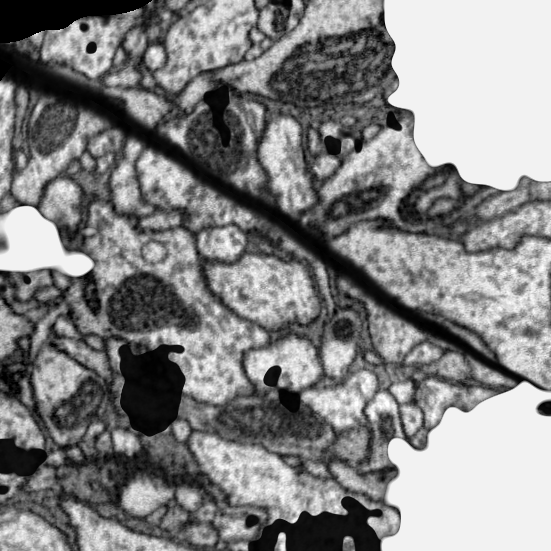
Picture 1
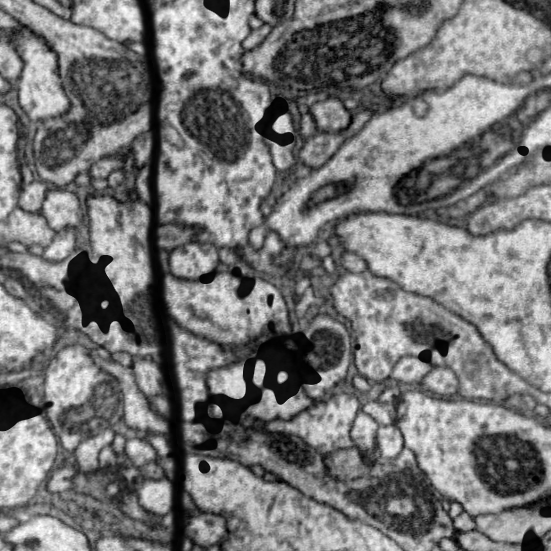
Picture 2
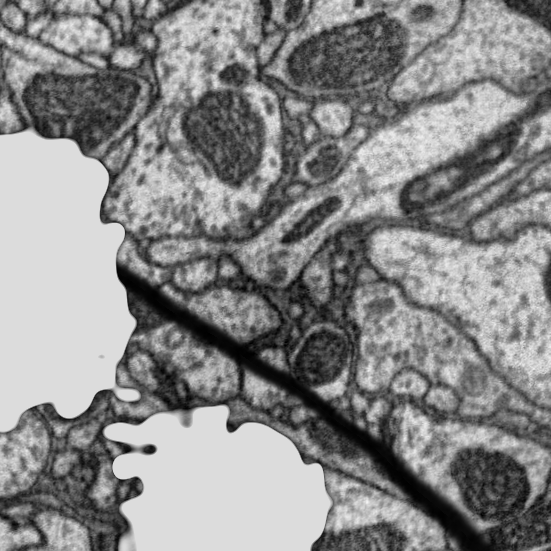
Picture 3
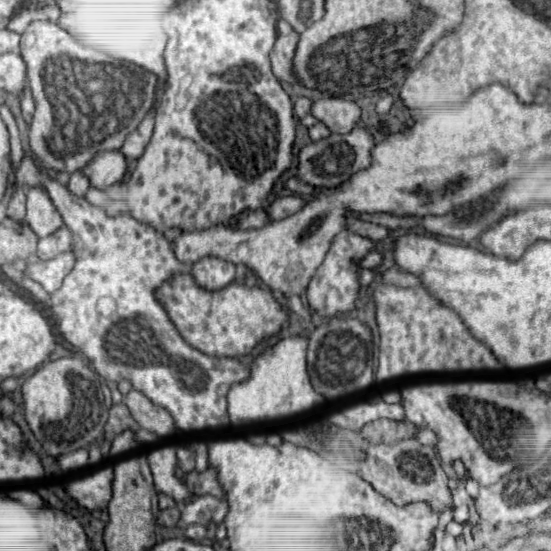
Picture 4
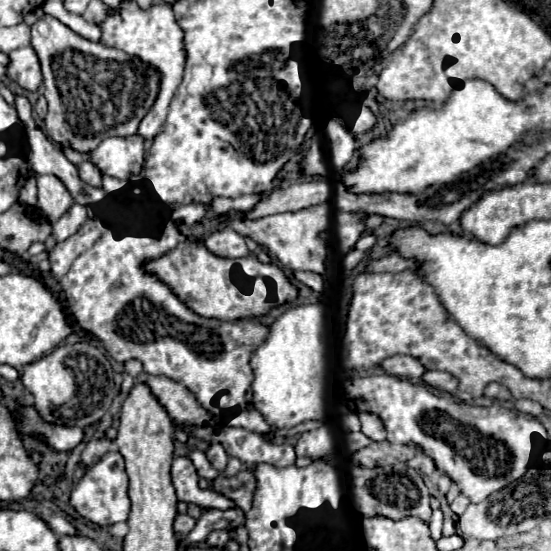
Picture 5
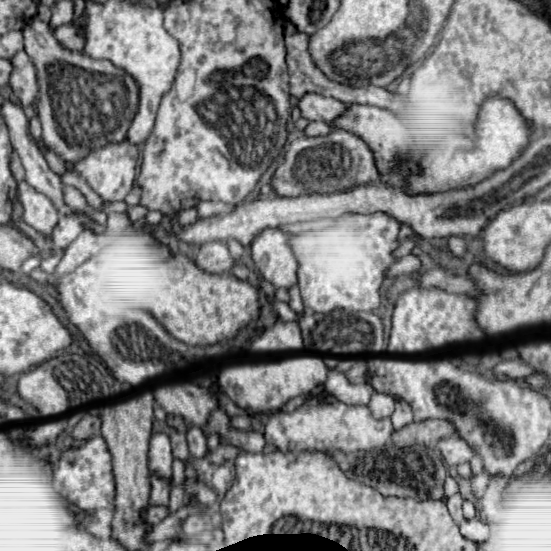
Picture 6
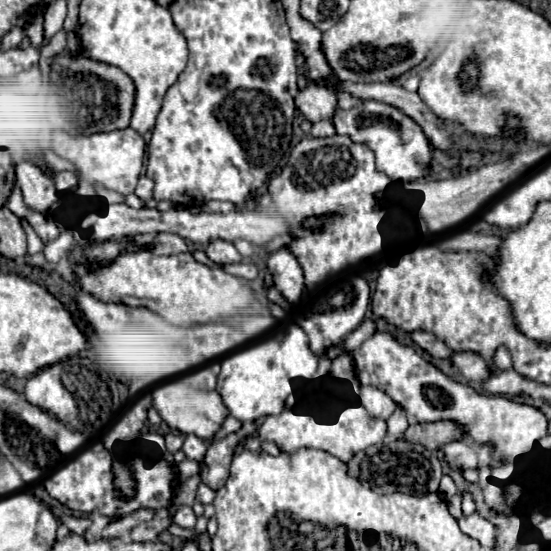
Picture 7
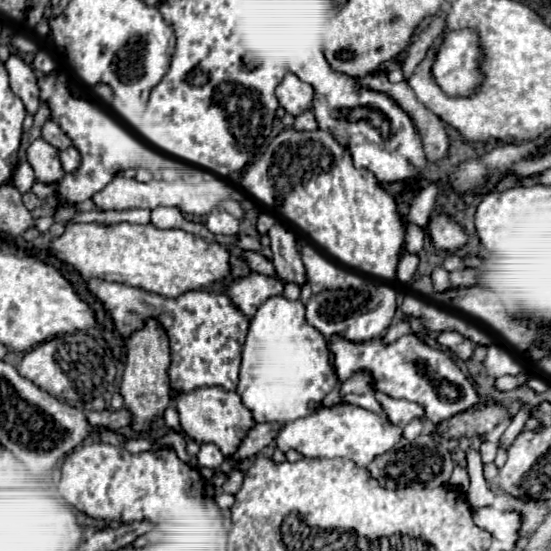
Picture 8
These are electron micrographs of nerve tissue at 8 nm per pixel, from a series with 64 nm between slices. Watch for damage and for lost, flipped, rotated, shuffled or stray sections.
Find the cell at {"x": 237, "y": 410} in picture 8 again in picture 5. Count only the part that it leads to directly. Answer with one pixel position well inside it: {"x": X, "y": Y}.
{"x": 183, "y": 407}

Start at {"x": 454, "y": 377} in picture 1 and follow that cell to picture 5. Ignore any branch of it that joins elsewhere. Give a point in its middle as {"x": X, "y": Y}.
{"x": 440, "y": 380}

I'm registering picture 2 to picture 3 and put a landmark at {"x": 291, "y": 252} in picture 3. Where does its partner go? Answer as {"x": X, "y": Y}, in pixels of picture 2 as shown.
{"x": 289, "y": 237}

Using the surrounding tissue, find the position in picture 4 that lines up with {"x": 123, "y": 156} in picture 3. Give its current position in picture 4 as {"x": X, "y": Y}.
{"x": 140, "y": 147}

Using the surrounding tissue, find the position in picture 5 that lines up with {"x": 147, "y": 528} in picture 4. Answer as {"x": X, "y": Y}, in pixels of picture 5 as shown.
{"x": 166, "y": 538}

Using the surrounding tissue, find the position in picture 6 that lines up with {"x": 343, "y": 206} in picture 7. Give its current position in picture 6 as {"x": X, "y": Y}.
{"x": 334, "y": 200}

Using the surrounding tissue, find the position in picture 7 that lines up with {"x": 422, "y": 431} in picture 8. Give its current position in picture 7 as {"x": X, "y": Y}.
{"x": 408, "y": 430}

